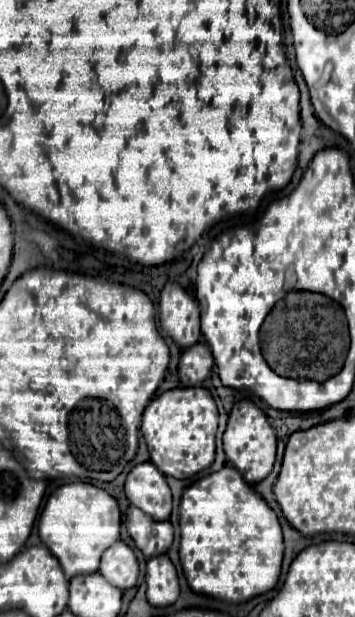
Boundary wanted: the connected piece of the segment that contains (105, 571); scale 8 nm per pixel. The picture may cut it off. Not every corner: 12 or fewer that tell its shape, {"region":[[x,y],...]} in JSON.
{"region":[[118,540],[102,554],[98,572],[116,588],[136,586],[134,550]]}

